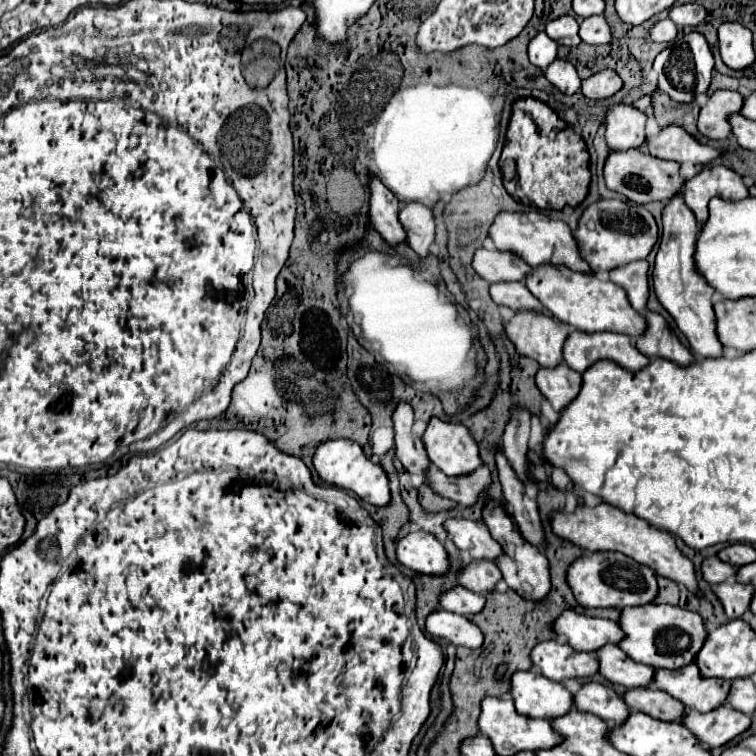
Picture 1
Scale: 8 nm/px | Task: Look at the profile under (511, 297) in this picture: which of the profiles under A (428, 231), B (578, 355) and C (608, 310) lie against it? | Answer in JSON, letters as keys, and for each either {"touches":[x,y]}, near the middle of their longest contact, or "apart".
{"A":"apart","B":"apart","C":{"touches":[534,296]}}

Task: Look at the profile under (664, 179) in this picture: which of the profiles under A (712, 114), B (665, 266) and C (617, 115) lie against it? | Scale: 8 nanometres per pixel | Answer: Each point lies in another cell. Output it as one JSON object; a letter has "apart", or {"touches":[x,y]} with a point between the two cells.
{"A":"apart","B":{"touches":[672,196]},"C":{"touches":[626,149]}}

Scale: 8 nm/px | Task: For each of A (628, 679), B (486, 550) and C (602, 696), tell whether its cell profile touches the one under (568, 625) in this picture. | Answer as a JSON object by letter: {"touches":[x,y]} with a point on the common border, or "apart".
{"A":{"touches":[605,645]},"B":"apart","C":"apart"}

